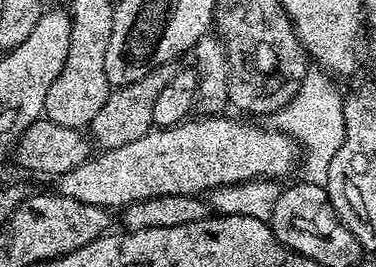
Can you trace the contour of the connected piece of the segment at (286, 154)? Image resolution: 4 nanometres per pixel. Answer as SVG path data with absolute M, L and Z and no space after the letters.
M228 117L198 118L178 123L176 127L153 129L145 137L129 141L129 145L121 145L121 149L100 150L77 169L69 169L69 173L58 175L54 180L54 190L85 205L122 209L131 203L163 199L167 195L202 196L204 193L214 191L216 187L231 187L234 183L262 179L277 181L279 177L289 174L295 165L298 166L301 149L295 140L282 130L270 131L267 127L258 127L255 123L242 123L239 119L227 119Z

